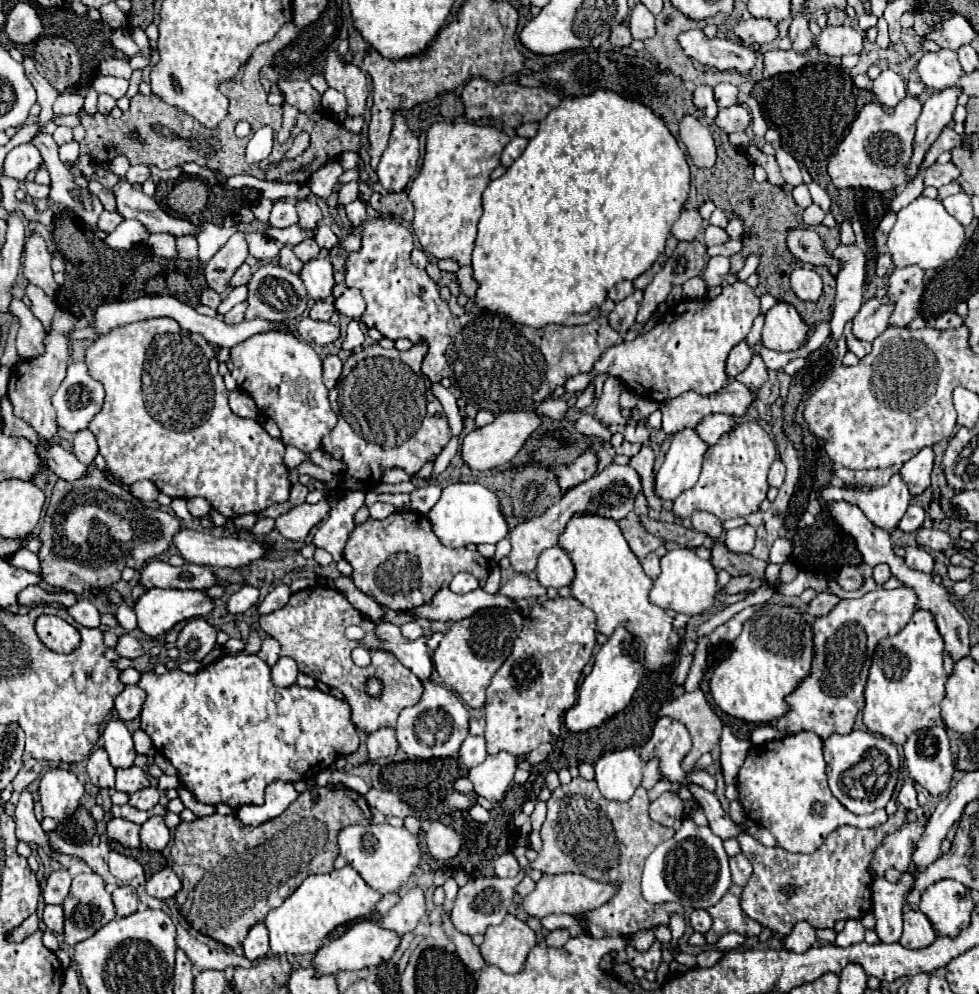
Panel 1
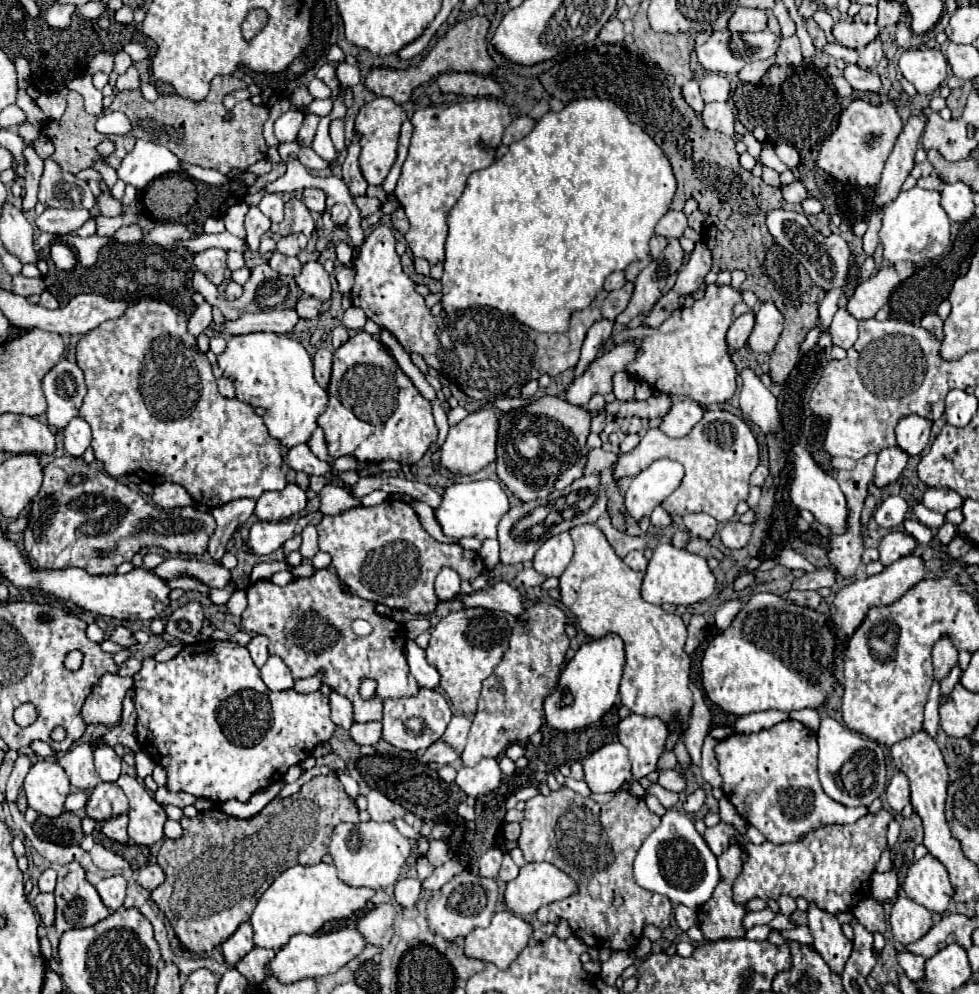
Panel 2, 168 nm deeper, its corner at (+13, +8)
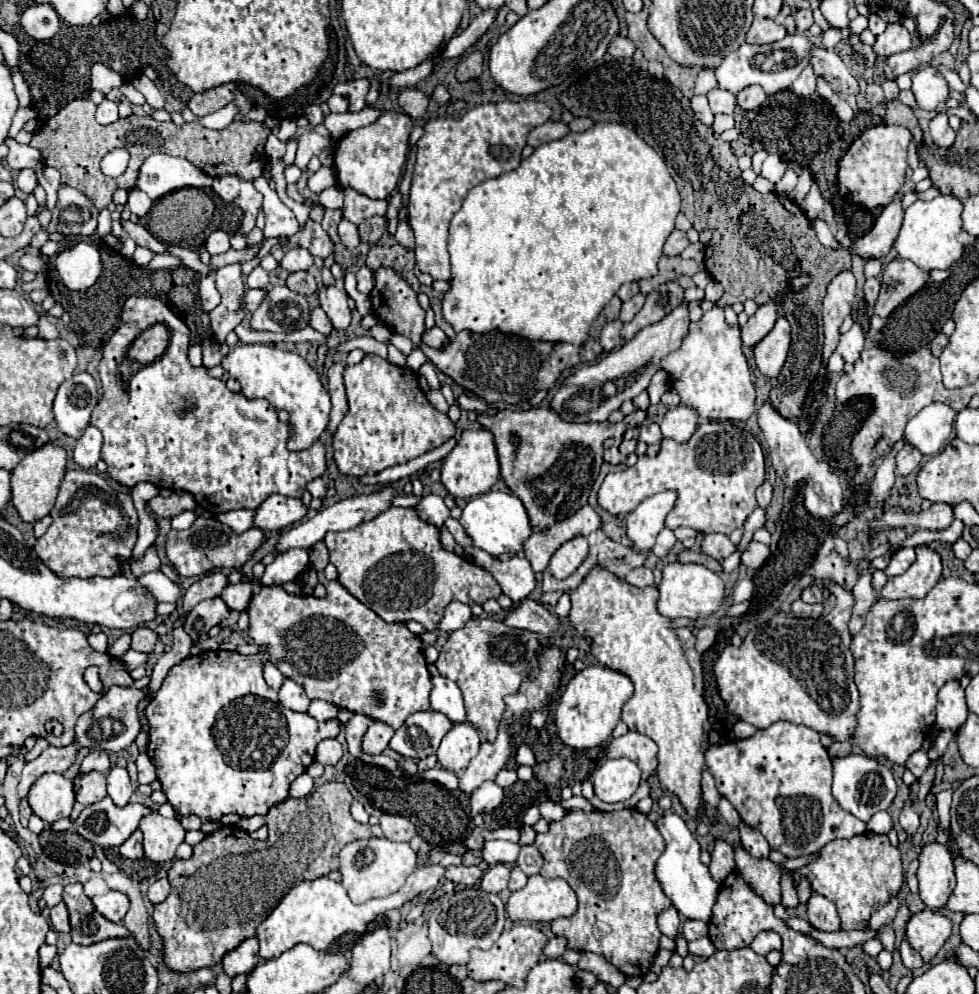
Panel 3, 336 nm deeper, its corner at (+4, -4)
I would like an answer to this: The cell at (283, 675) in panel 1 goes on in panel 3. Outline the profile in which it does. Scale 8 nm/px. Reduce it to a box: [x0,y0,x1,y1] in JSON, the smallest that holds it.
[280,678,310,712]

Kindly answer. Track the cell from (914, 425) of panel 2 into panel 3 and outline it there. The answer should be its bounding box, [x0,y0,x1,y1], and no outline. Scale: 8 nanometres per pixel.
[904,404,956,456]

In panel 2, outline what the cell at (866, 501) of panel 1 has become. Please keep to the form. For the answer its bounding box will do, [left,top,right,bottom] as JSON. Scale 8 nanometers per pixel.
[875,446,909,488]

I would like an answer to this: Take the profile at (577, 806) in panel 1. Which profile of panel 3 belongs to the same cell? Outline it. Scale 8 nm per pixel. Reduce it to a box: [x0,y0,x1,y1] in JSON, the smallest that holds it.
[534,808,672,976]

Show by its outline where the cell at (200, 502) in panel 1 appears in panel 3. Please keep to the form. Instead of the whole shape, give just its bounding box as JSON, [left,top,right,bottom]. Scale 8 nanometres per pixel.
[148,492,196,518]

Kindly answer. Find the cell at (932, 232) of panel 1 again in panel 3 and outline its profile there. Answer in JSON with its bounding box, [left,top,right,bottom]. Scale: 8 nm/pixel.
[894,196,962,270]

